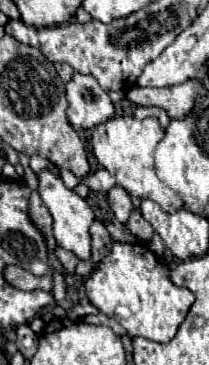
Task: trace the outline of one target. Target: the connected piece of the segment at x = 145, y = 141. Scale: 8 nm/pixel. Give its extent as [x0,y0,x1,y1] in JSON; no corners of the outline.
[91,115,183,213]

